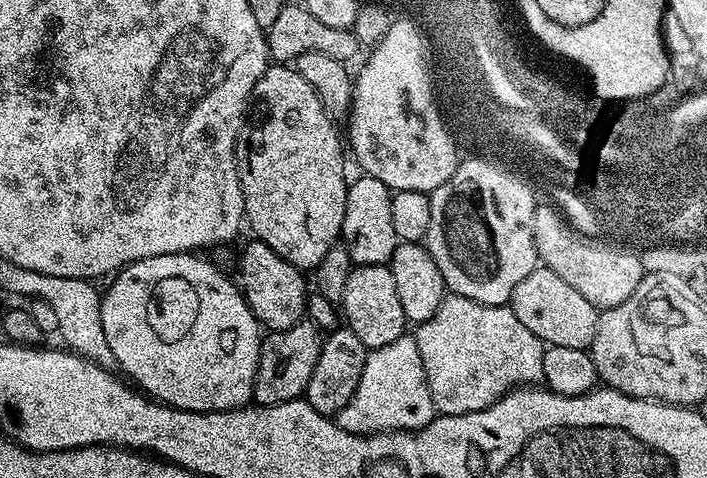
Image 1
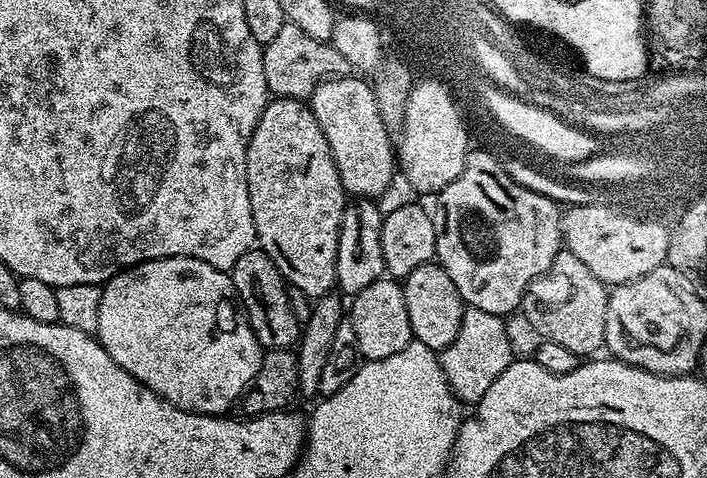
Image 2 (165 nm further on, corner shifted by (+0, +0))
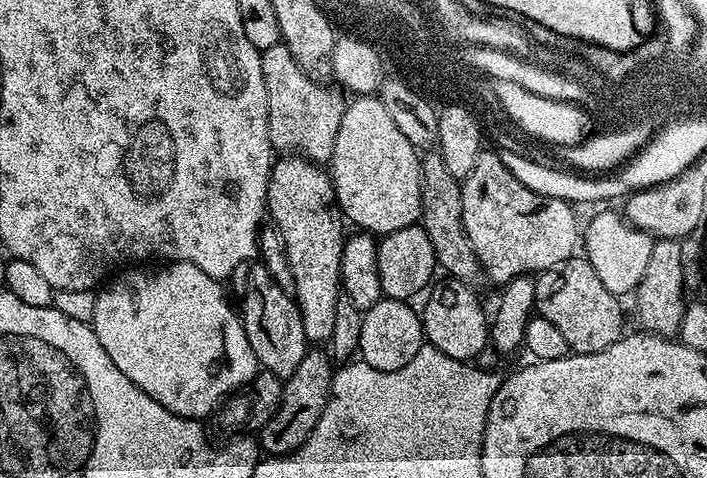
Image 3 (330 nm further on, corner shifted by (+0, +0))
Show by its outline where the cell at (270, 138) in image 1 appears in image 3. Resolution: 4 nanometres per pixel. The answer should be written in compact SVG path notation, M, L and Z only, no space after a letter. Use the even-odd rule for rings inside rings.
M281 155L273 163L268 179L266 212L270 220L272 216L294 274L294 299L300 307L304 337L309 345L327 345L334 334L334 313L342 291L340 263L346 239L346 224L336 202L331 175L303 156Z

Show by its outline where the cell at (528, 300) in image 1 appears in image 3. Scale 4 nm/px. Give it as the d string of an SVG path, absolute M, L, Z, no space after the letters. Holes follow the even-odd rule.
M574 254L558 266L550 266L535 277L535 311L550 322L566 338L566 346L575 355L598 354L606 346L614 346L625 335L621 301L594 274L594 266L580 254Z

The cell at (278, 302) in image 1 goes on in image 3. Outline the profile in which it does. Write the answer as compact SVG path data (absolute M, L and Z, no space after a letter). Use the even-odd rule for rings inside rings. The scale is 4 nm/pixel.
M252 262L247 265L248 281L244 284L244 312L242 308L242 319L246 338L250 342L250 350L254 350L257 365L263 371L274 374L281 378L287 378L298 368L304 354L310 348L308 339L304 337L302 330L302 318L300 317L300 307L293 297L282 292L281 287L270 276L270 271L261 262Z

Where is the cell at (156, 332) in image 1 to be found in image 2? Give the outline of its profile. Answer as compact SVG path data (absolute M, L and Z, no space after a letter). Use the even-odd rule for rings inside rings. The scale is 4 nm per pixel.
M171 256L161 260L148 260L144 264L136 264L133 268L126 268L113 276L107 284L100 288L98 324L94 335L106 350L106 354L110 354L110 358L114 358L114 362L118 362L118 366L122 366L122 370L126 370L126 374L130 374L135 380L142 382L142 386L149 388L158 398L170 402L170 406L178 406L183 412L197 412L203 416L225 415L229 411L228 407L247 388L249 391L253 387L264 357L258 338L254 334L254 330L248 325L247 315L238 307L236 287L232 284L231 275L202 262L198 258L190 258L189 256Z

